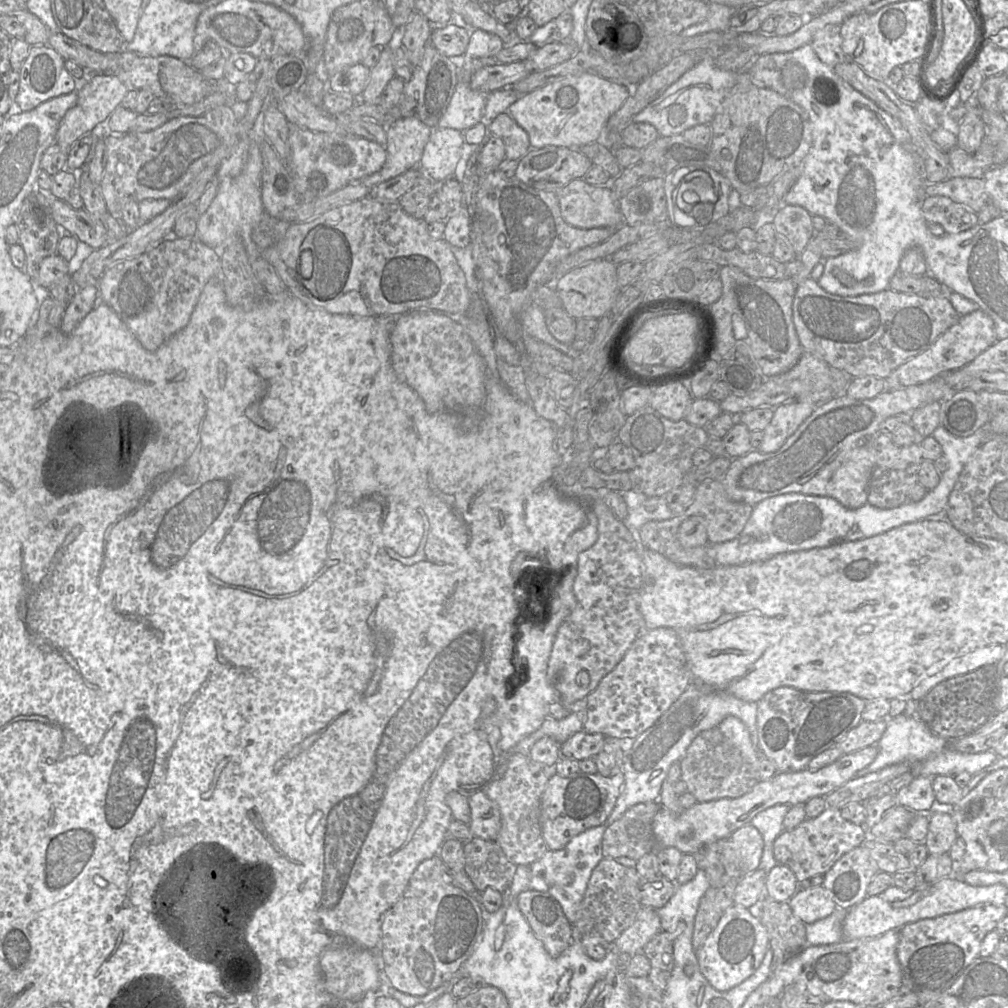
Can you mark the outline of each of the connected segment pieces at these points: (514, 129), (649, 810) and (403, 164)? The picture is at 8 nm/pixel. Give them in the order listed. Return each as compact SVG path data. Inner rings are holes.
M507 112L499 114L488 123L490 135L503 139L506 158L520 160L531 149L527 132Z
M659 801L639 803L629 808L604 832L604 858L628 857L638 861L660 848L653 835L652 822L661 808Z
M416 116L399 119L386 128L387 159L384 166L379 172L350 184L362 184L372 188L419 167L432 128Z

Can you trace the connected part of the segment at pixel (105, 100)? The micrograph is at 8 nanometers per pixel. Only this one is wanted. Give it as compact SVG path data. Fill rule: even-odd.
M94 74L77 90L77 102L62 118L56 144L61 148L70 146L82 135L91 133L97 126L103 126L111 113L121 105L129 89L113 74Z

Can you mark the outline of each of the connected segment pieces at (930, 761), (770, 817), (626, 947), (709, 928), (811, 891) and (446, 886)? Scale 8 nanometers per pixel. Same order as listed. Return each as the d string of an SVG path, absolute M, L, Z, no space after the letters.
M901 714L894 718L887 718L886 730L877 743L877 757L867 767L859 770L853 779L900 762L914 762L911 773L915 776L954 776L960 772L968 772L973 776L998 759L997 754L992 750L974 754L961 753L950 747L950 741L932 733L927 725L916 717Z
M777 804L756 814L750 824L758 829L764 841L760 869L768 873L778 864L773 853L775 839L784 830L783 819L792 805Z
M642 906L634 923L613 942L612 949L633 956L641 952L660 931L661 922L657 910Z
M709 887L707 889L700 900L696 912L692 935L692 945L696 952L702 946L708 935L714 930L724 913L714 903L715 888Z
M823 885L797 890L788 904L805 924L829 916L838 907Z
M436 855L419 864L401 898L385 914L378 947L381 969L397 990L412 996L423 996L452 979L472 954L483 928L480 892L465 871L450 871Z

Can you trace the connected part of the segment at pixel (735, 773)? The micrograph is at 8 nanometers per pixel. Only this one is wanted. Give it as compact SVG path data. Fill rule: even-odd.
M719 727L702 731L688 747L680 760L681 780L698 802L720 798L737 798L749 792L758 782L752 767L742 758L739 750L726 738Z

